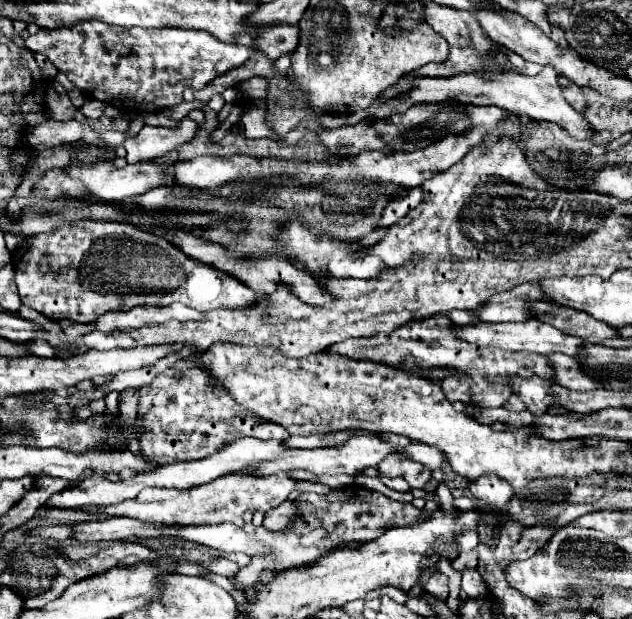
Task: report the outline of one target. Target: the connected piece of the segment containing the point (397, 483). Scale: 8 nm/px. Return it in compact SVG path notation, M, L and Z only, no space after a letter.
M379 475L378 479L383 482L387 487L394 489L399 492L408 492L411 490L411 487L403 478L389 478L383 475Z

